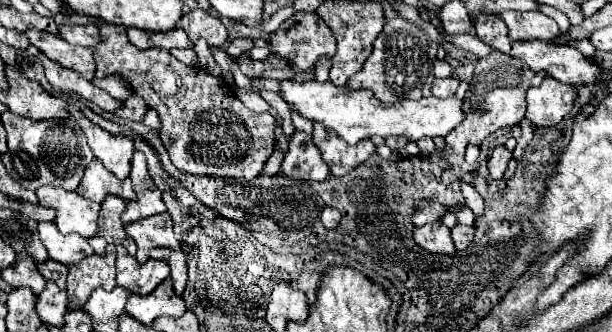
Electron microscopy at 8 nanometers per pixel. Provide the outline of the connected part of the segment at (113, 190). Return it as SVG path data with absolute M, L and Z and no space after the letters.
M93 159L89 163L89 169L85 169L85 177L83 177L81 185L77 187L77 193L95 203L103 203L107 195L117 195L117 197L123 197L125 201L135 201L131 181L129 179L119 181L97 159Z

